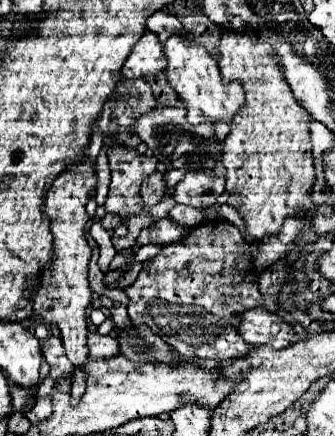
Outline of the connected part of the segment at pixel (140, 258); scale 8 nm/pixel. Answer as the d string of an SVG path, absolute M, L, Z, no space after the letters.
M148 243L148 245L140 247L140 249L138 249L138 253L134 255L134 261L138 261L138 263L144 263L144 261L152 259L156 253L160 253L160 247L162 247L162 245L152 245L152 243Z

